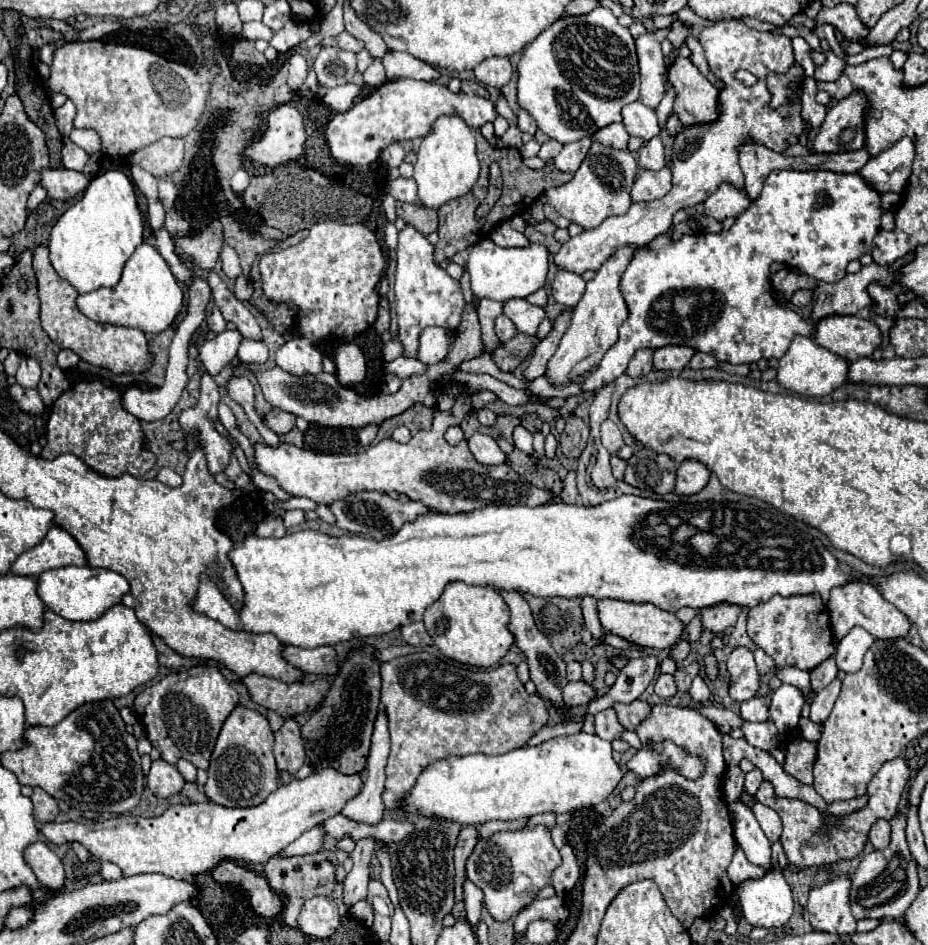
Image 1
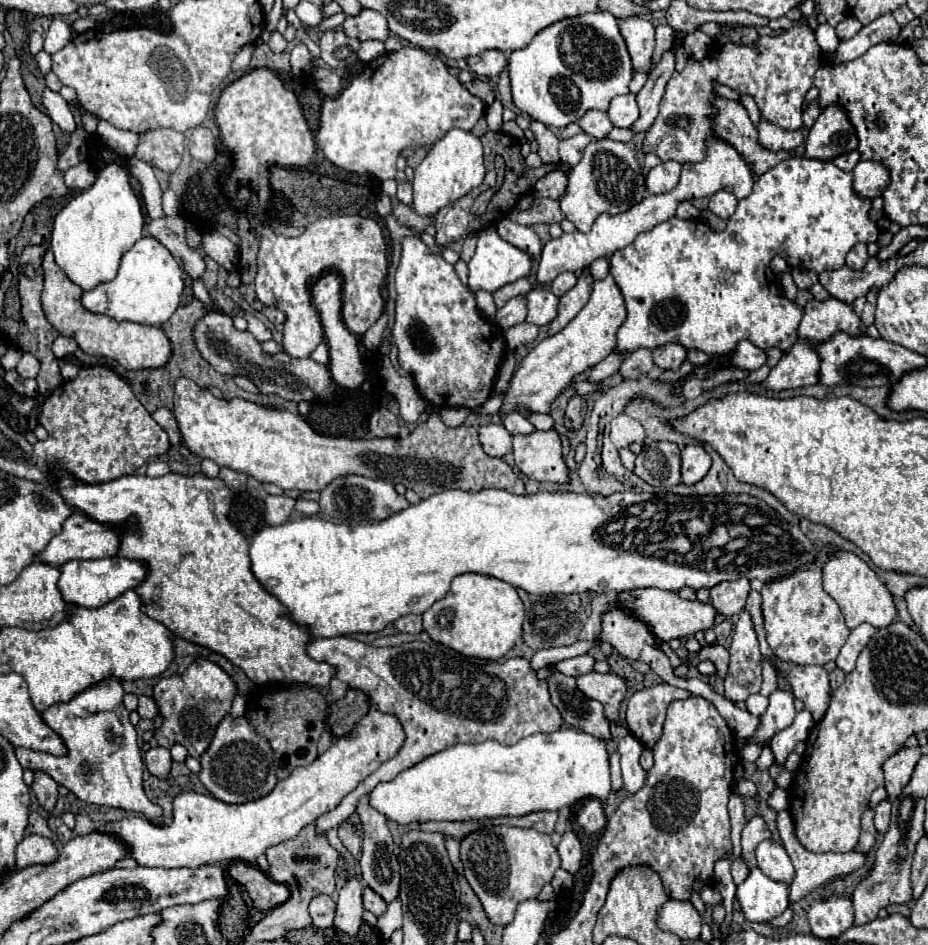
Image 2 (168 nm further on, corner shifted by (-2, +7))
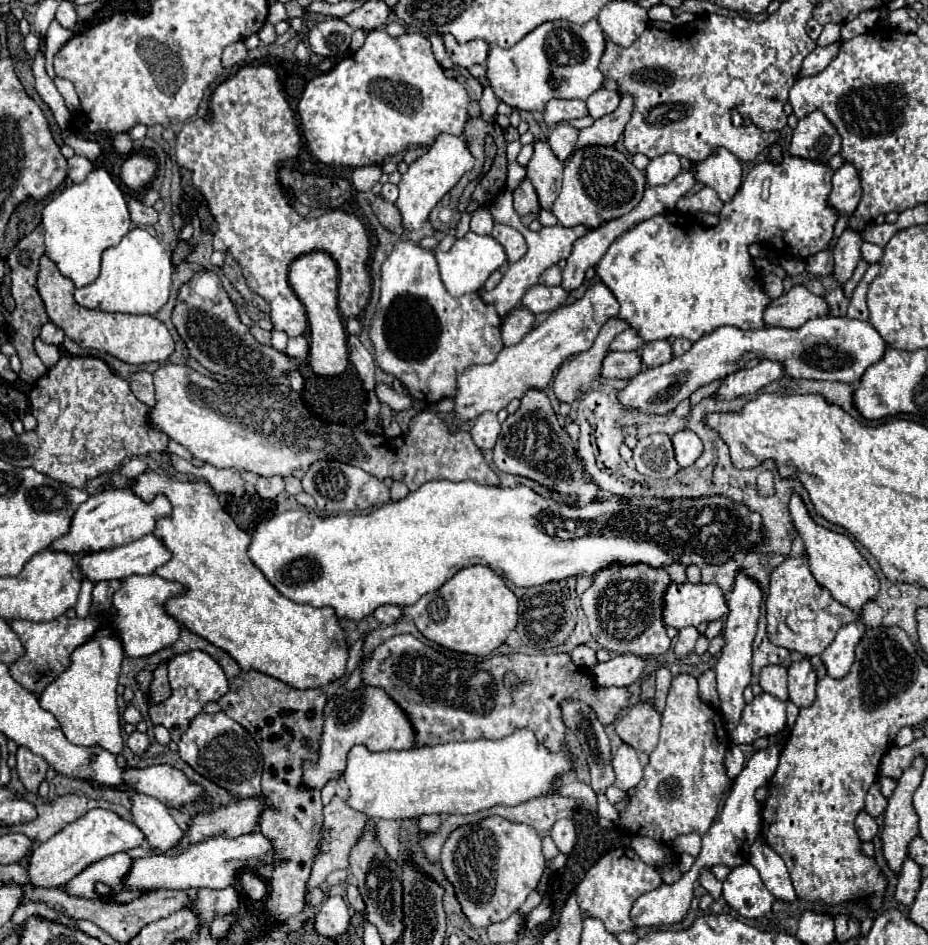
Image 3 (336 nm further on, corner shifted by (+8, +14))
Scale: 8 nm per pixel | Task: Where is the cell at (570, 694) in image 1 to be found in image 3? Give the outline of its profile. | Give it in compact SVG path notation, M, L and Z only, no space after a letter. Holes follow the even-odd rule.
M620 654L604 664L596 664L590 668L594 674L594 682L598 686L630 686L636 682L644 670L644 660L634 654Z

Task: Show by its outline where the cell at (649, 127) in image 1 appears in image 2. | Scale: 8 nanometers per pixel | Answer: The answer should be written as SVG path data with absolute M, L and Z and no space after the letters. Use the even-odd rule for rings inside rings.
M632 93L614 97L608 107L608 117L616 127L630 127L638 119L638 105Z

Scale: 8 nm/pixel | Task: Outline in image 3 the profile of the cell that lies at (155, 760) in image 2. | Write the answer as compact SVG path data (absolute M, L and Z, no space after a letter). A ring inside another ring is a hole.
M134 732L134 734L130 734L130 738L128 738L128 748L130 748L134 754L142 756L142 754L150 748L150 740L148 740L148 736L142 734L142 732Z

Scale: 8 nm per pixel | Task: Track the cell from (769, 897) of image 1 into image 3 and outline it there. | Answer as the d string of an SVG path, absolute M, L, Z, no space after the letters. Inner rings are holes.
M750 862L732 868L724 880L722 896L744 918L760 918L774 904L774 896L762 884L758 870Z

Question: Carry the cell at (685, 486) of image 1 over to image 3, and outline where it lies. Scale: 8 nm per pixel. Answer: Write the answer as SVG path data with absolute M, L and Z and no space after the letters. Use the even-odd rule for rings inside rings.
M692 430L676 432L672 436L672 444L674 444L676 462L680 464L680 468L692 466L698 460L698 456L702 454L702 442L700 442L700 438Z

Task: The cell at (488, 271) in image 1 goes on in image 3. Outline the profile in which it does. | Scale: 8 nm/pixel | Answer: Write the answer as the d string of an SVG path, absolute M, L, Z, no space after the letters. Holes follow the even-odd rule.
M468 232L464 238L456 240L456 244L450 248L450 252L438 252L436 258L438 258L440 276L442 276L446 290L452 296L462 296L468 292L476 292L484 286L488 276L506 262L506 250L492 236L480 236L480 234Z

